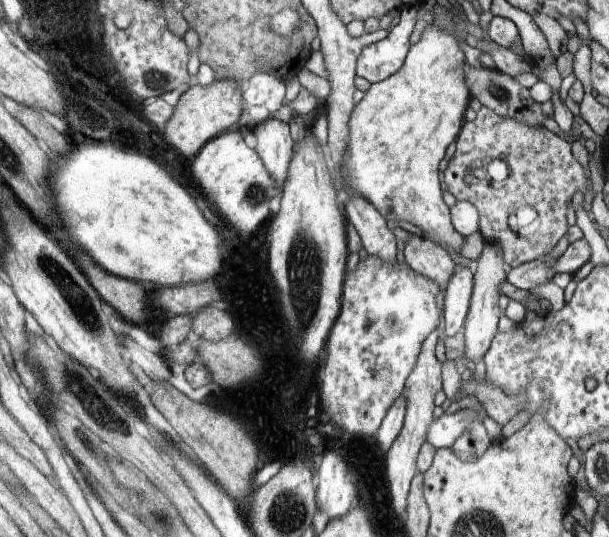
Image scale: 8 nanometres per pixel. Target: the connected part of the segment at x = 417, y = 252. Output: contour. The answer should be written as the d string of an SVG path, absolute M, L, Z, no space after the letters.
M411 233L404 248L405 260L417 273L431 277L446 291L456 264L447 249L423 235Z

